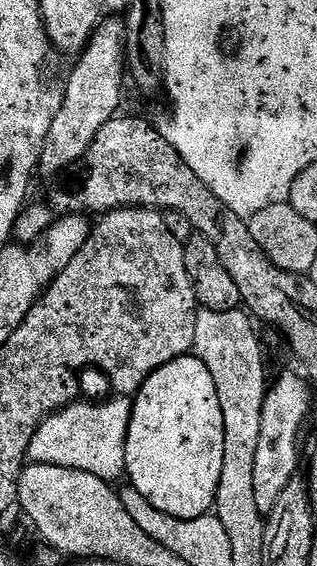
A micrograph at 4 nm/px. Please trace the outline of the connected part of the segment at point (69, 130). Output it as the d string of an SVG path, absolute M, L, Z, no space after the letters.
M102 20L76 61L77 66L69 73L69 82L63 85L61 110L55 115L41 148L40 176L53 177L64 169L72 170L85 157L95 135L99 135L99 127L118 116L121 84L127 81L124 20Z

